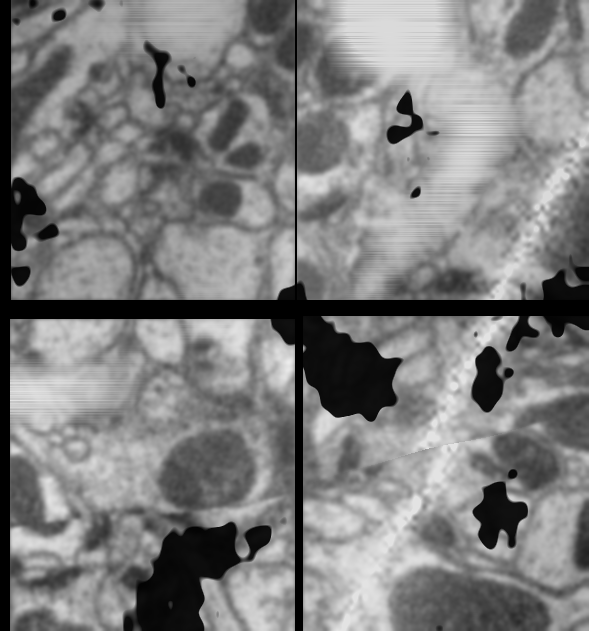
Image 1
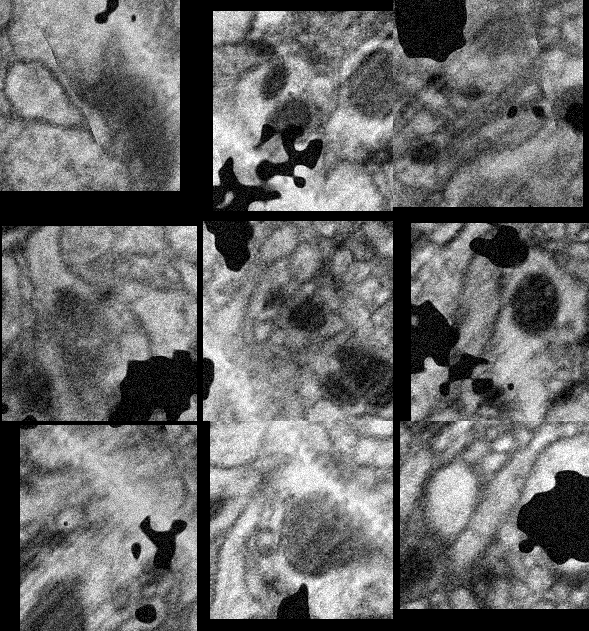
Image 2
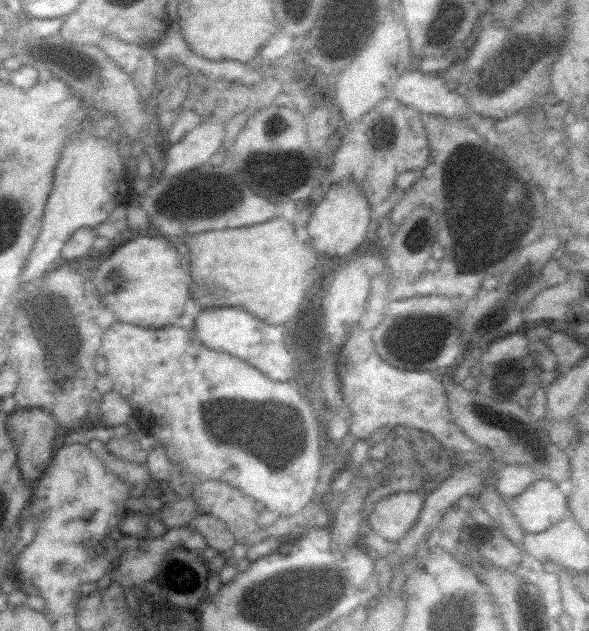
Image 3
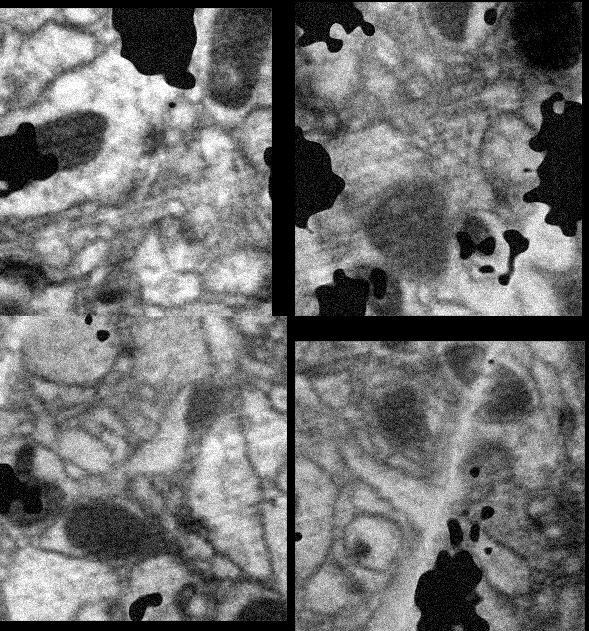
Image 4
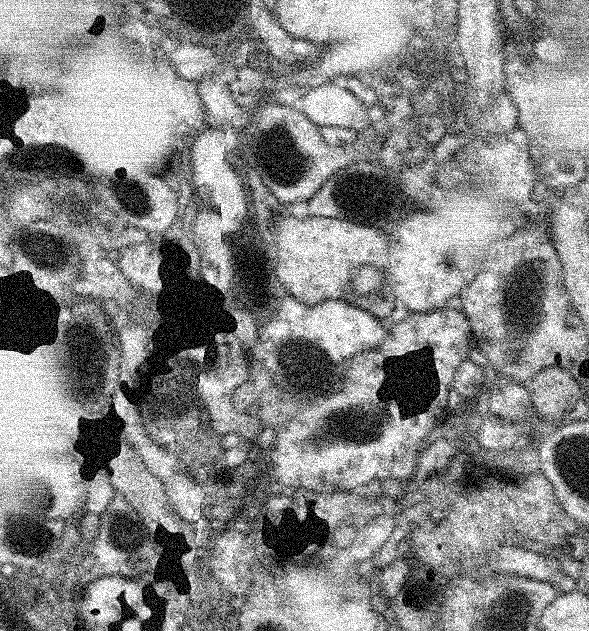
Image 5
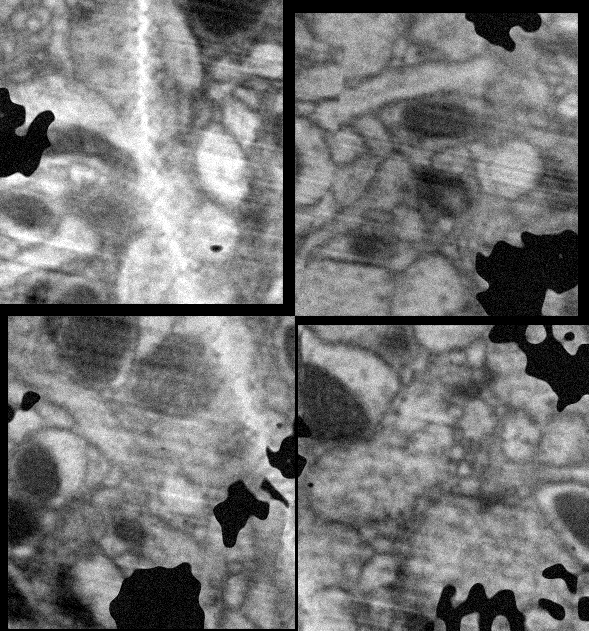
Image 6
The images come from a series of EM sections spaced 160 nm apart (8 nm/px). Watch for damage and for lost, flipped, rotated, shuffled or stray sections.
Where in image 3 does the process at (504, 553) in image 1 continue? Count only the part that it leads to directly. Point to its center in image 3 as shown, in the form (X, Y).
(566, 546)

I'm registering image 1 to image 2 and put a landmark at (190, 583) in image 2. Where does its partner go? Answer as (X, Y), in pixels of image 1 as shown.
(112, 143)

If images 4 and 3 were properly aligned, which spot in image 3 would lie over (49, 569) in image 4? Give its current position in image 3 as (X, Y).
(257, 239)

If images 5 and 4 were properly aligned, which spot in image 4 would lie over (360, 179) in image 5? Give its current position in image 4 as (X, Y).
(96, 514)

